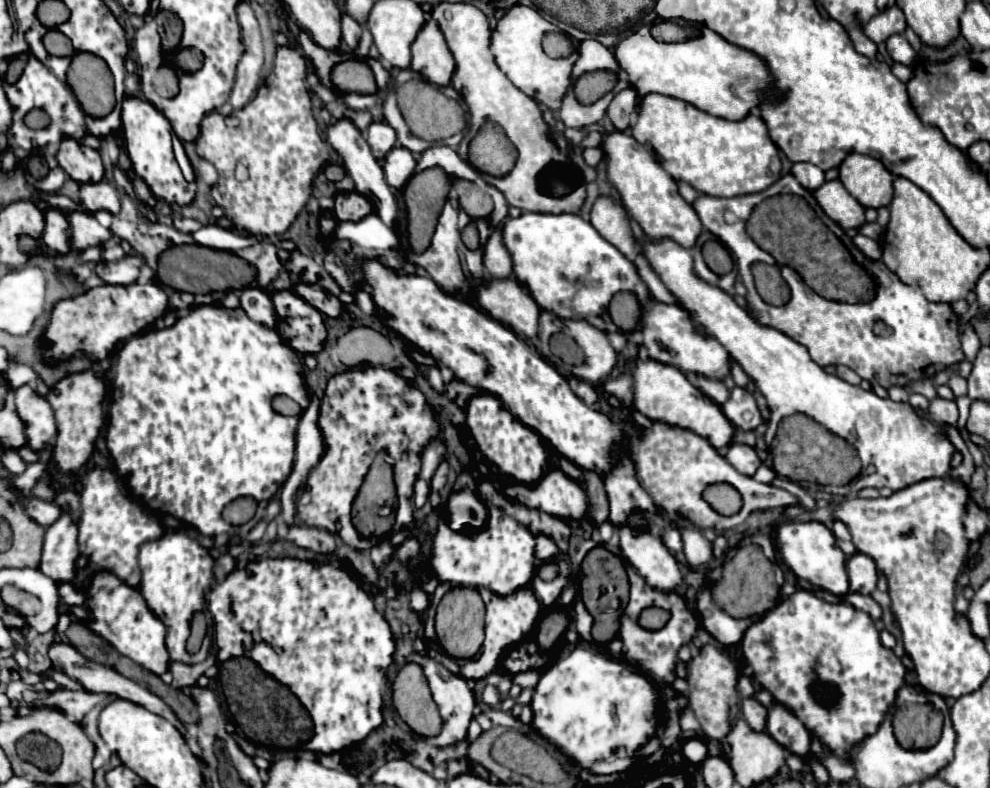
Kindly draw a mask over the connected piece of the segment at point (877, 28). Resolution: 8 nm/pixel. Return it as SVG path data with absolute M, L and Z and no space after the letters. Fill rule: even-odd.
M886 8L864 26L866 36L872 38L876 44L886 42L892 34L904 34L904 30L906 30L906 20L900 8Z

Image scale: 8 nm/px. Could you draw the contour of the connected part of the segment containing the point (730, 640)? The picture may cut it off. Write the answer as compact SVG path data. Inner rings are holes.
M704 590L698 596L698 612L702 616L704 628L722 644L738 644L742 640L744 630L756 620L756 618L732 618L728 612L724 612L720 606L712 601L709 590Z

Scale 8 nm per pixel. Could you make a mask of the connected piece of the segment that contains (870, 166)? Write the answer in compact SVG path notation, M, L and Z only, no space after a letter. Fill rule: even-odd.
M850 154L840 164L840 182L864 208L890 206L894 176L886 166L864 154Z

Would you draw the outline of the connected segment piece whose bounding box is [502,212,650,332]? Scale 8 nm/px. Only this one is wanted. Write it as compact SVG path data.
M524 212L504 222L502 242L510 252L516 280L530 290L542 310L562 320L586 320L610 332L612 320L608 304L614 294L626 290L632 292L640 304L648 302L648 288L642 284L634 264L578 214Z

